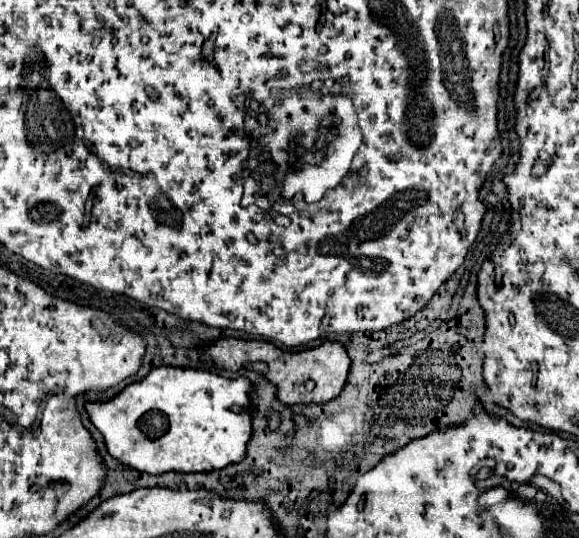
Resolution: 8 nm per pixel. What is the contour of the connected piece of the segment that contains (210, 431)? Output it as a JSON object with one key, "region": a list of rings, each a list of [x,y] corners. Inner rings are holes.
{"region":[[[158,367],[152,369],[144,379],[130,383],[108,401],[86,401],[86,411],[94,427],[102,433],[108,453],[134,471],[148,475],[162,475],[168,471],[212,471],[244,459],[252,425],[244,411],[236,413],[232,407],[246,407],[250,389],[252,385],[246,377],[226,379],[222,375],[200,369]]]}

